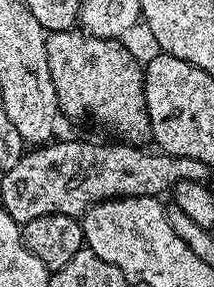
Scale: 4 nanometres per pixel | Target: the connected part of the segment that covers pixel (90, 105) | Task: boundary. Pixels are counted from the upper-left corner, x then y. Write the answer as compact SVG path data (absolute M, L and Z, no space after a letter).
M82 29L51 31L46 37L48 49L48 69L52 73L52 85L56 85L58 109L70 119L82 119L85 115L95 115L102 127L107 127L119 140L142 145L150 139L150 121L144 95L143 64L134 59L132 53L117 39L101 39L87 34Z

